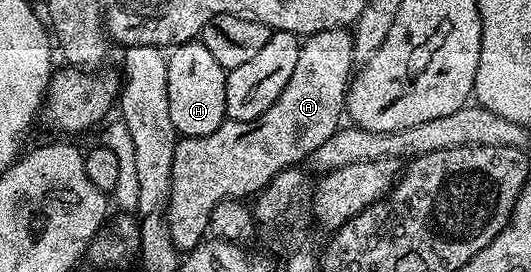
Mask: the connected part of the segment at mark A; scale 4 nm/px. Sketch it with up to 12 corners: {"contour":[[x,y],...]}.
{"contour":[[347,29],[300,44],[252,121],[176,140],[165,210],[176,249],[213,207],[259,194],[339,130]]}

